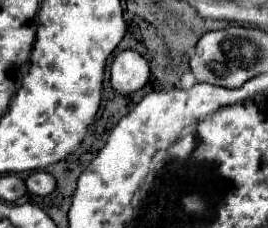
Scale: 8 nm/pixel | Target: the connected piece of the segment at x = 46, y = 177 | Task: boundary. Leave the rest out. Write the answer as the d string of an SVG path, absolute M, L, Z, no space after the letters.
M37 171L37 173L29 175L29 179L25 183L27 183L29 193L33 193L33 195L49 195L57 187L55 177L49 175L49 173L45 173L45 171Z

